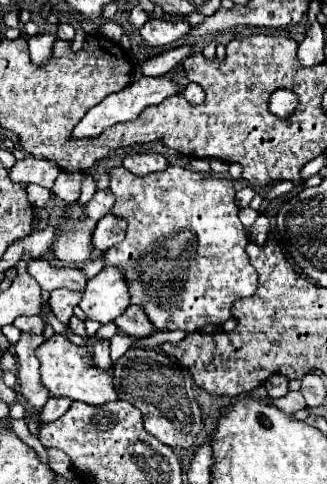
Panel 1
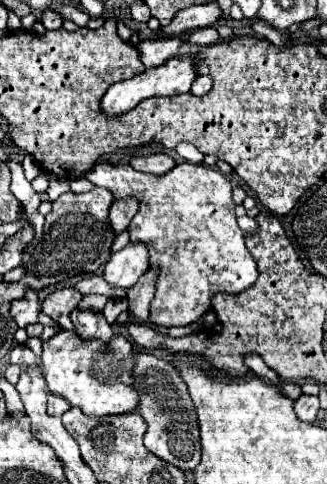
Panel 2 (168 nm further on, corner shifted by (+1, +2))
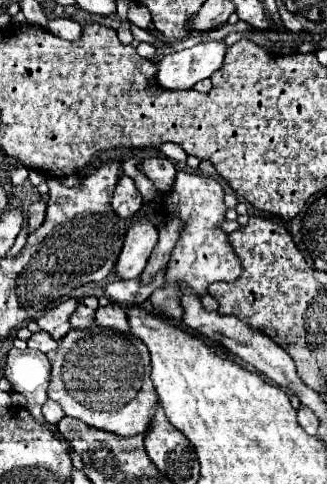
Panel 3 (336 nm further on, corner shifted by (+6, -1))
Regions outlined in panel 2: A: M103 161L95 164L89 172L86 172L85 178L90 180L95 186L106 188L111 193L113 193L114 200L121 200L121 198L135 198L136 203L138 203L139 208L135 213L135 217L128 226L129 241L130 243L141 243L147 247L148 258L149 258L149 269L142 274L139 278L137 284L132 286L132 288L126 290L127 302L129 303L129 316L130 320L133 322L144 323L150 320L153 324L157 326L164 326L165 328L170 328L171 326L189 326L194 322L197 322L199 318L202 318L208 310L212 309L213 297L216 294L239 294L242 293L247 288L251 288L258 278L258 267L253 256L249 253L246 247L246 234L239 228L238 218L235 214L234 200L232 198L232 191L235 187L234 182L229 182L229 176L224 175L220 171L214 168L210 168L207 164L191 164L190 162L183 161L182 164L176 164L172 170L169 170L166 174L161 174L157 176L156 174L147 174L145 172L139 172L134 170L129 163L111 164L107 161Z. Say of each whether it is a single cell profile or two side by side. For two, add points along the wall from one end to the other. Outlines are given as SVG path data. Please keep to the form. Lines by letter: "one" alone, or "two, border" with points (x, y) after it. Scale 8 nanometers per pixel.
A: two, border (149, 269), (153, 268), (156, 271), (153, 283), (154, 294), (149, 304), (149, 319)

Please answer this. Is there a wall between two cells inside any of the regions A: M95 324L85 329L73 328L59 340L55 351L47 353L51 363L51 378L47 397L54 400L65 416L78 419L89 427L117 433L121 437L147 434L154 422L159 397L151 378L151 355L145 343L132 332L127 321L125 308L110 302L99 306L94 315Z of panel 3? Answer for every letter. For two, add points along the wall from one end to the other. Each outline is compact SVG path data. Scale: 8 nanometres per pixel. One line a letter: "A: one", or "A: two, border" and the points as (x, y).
A: two, border (95, 324), (117, 329), (121, 332), (128, 332)

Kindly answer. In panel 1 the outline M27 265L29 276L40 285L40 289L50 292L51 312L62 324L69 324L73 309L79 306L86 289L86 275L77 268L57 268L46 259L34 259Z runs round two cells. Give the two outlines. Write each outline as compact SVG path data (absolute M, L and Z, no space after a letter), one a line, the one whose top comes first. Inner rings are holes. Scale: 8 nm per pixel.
M34 259L27 265L29 276L40 285L41 290L52 292L53 290L67 288L67 290L83 292L86 289L88 279L77 268L57 268L46 259Z
M67 288L50 292L49 304L51 312L54 313L56 319L64 325L69 324L70 317L73 315L73 309L75 306L79 306L82 295L83 292L75 292L67 290Z

